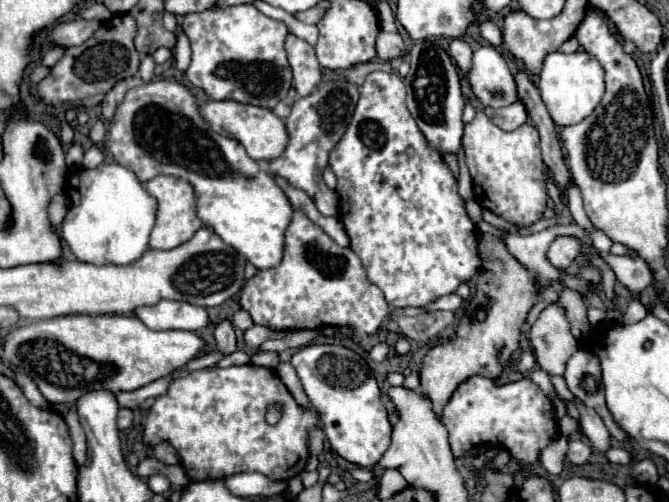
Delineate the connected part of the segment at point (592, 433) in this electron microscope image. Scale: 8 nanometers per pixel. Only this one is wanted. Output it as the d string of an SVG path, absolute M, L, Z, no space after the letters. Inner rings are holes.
M575 398L573 402L579 410L579 424L581 424L583 434L589 438L593 448L597 448L599 452L605 452L609 448L609 432L607 432L603 420L595 414L595 410L583 406L583 402L579 402L579 398Z

